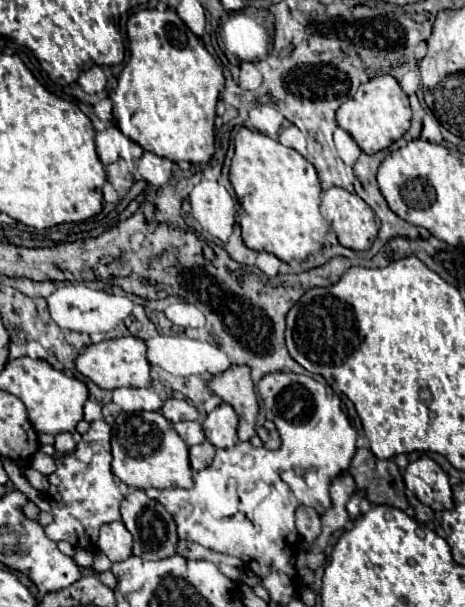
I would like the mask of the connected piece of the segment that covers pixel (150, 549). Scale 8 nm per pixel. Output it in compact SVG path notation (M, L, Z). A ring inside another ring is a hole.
M135 489L121 501L121 521L127 527L127 531L133 535L133 555L145 561L159 561L175 555L177 541L179 541L177 525L173 517L165 511L165 507L159 501L149 499L145 491Z

